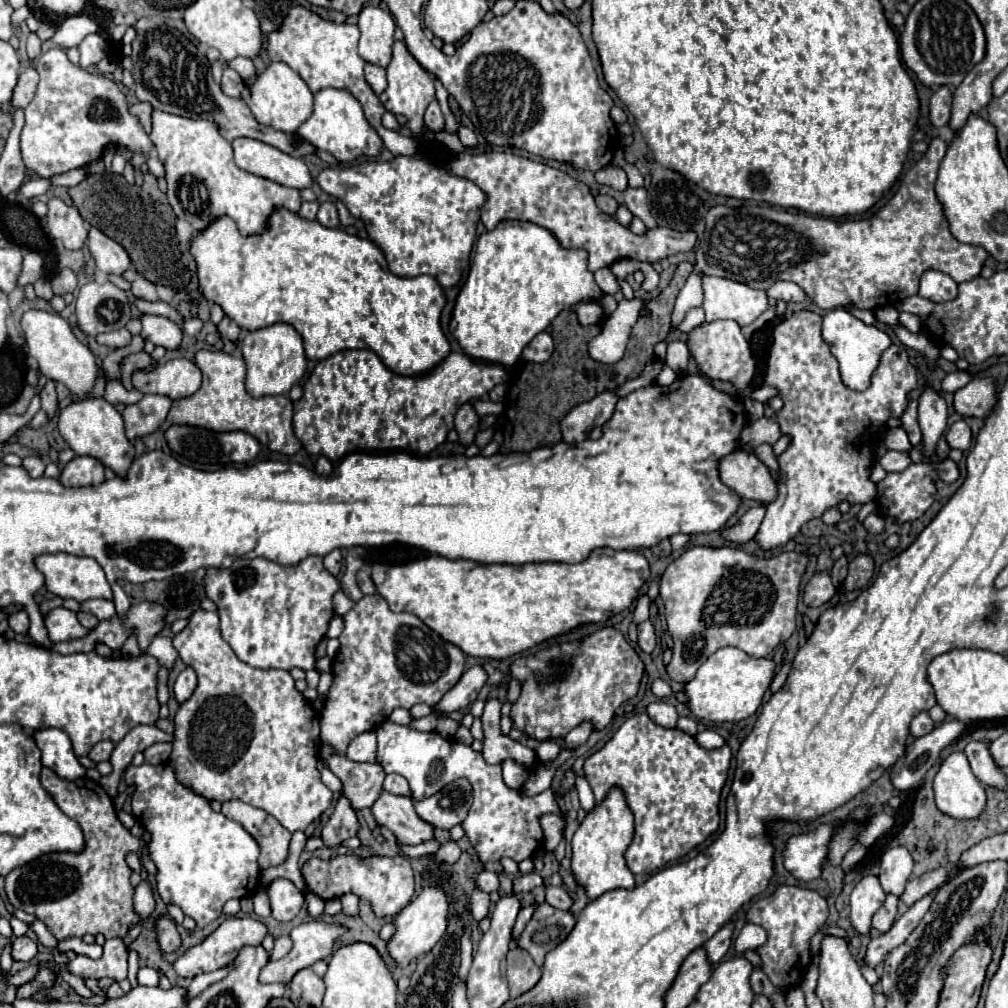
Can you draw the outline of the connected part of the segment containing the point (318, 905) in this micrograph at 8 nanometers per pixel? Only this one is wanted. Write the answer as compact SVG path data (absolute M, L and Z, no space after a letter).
M306 893L306 911L308 911L308 915L310 917L318 917L318 915L322 915L322 907L324 907L324 903L322 903L322 899L320 897L316 897L314 893Z

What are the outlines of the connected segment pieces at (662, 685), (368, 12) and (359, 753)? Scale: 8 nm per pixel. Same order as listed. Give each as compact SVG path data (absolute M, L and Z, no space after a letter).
M656 679L656 681L652 683L652 693L654 693L658 699L662 699L662 697L672 695L674 691L672 691L672 687L670 687L664 679Z
M374 5L364 7L358 17L358 29L362 33L358 45L360 57L368 63L386 67L392 57L394 27L394 19L388 11Z
M366 731L366 733L358 735L358 737L350 743L346 757L352 759L352 761L376 763L376 749L378 749L376 733L374 733L374 731Z

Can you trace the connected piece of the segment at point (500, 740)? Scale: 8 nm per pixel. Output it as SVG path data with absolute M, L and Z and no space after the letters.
M488 699L486 701L484 713L482 713L482 729L484 729L482 757L484 757L484 761L494 765L494 763L502 763L506 759L516 759L518 763L526 765L528 769L538 767L536 755L532 749L524 747L522 743L518 743L518 741L514 741L502 733L500 709L502 709L500 699Z

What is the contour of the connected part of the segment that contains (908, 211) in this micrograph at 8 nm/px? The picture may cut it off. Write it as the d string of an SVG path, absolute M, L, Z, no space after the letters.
M934 137L924 157L908 169L888 205L864 219L828 219L790 213L770 205L710 207L706 231L696 247L694 271L676 299L672 329L684 321L690 309L702 307L700 273L728 277L762 291L774 281L794 281L820 309L828 311L850 301L860 309L896 305L904 297L918 293L920 275L928 269L938 269L956 283L972 281L980 275L988 253L986 249L960 243L950 233L944 207L934 191L938 167L946 151L948 145Z

